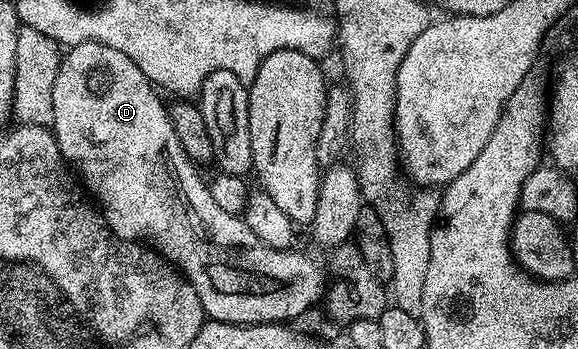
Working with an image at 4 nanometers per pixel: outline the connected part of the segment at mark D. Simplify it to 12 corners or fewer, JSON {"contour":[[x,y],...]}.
{"contour":[[74,44],[51,129],[103,220],[210,319],[282,324],[324,265],[217,205],[135,62]]}

